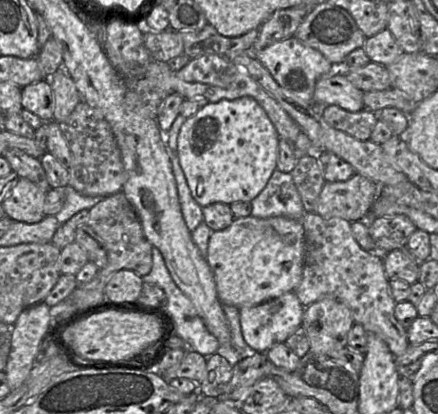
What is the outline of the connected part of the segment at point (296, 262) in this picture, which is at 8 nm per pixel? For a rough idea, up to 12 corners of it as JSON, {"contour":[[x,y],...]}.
{"contour":[[235,218],[205,259],[222,305],[294,292],[302,221]]}

